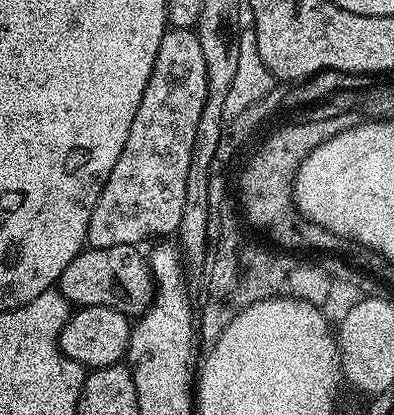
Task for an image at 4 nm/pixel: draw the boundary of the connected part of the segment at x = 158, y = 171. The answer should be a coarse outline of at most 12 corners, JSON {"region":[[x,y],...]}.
{"region":[[165,30],[90,216],[89,247],[177,233],[206,96],[197,31]]}

